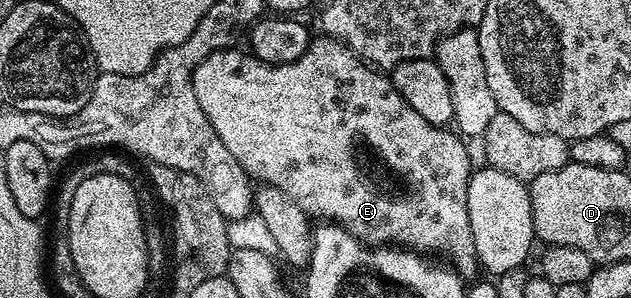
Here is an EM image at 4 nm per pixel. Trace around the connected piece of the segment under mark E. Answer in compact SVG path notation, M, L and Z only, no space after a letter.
M314 38L303 55L290 63L274 65L256 59L252 53L246 53L244 50L241 52L226 49L211 53L193 70L193 88L195 98L199 101L199 109L207 113L207 121L211 121L215 133L219 133L219 141L223 141L223 145L231 149L231 157L235 157L235 161L243 165L250 180L275 189L283 189L283 193L287 193L287 197L291 197L291 201L295 201L295 205L299 205L306 215L314 220L332 221L366 245L396 245L398 248L418 253L445 251L452 270L456 271L462 280L476 280L479 264L475 253L475 237L471 237L471 217L467 217L467 185L473 176L475 163L469 160L469 151L465 148L466 140L448 126L436 127L431 125L431 121L423 121L423 117L419 117L419 113L415 113L415 109L411 109L411 105L403 101L392 78L366 63L350 47L344 47L338 39L320 38Z

